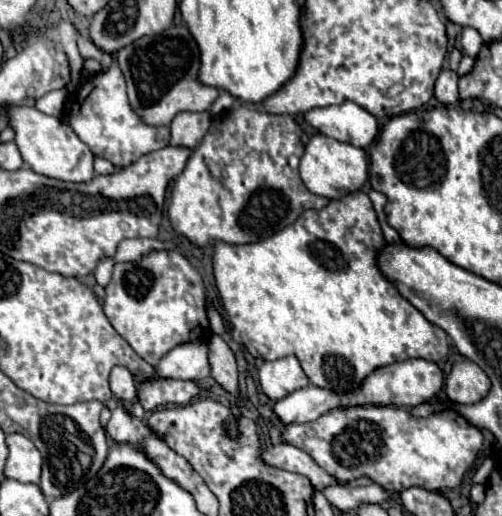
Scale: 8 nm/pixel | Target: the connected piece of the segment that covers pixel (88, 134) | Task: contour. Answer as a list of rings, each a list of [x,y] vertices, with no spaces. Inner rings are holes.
[[[113,54],[113,64],[111,64],[109,70],[99,72],[91,80],[83,82],[75,92],[75,102],[73,102],[73,96],[71,96],[71,100],[67,102],[67,122],[77,132],[77,136],[91,148],[91,152],[95,156],[107,158],[117,168],[127,168],[133,162],[137,162],[141,156],[145,156],[149,152],[155,152],[155,150],[161,150],[169,144],[169,128],[167,126],[157,126],[157,128],[145,126],[137,118],[137,114],[133,114],[133,110],[129,110],[129,100],[127,100],[127,94],[125,94],[125,78],[123,78],[119,66],[115,64],[115,54]]]

